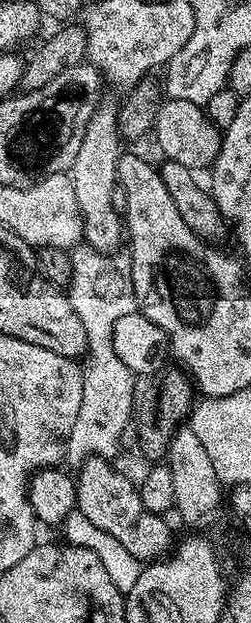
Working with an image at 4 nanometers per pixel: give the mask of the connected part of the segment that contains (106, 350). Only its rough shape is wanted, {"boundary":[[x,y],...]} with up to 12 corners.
{"boundary":[[86,244],[65,293],[87,337],[66,465],[114,459],[137,410],[113,324],[131,276]]}

